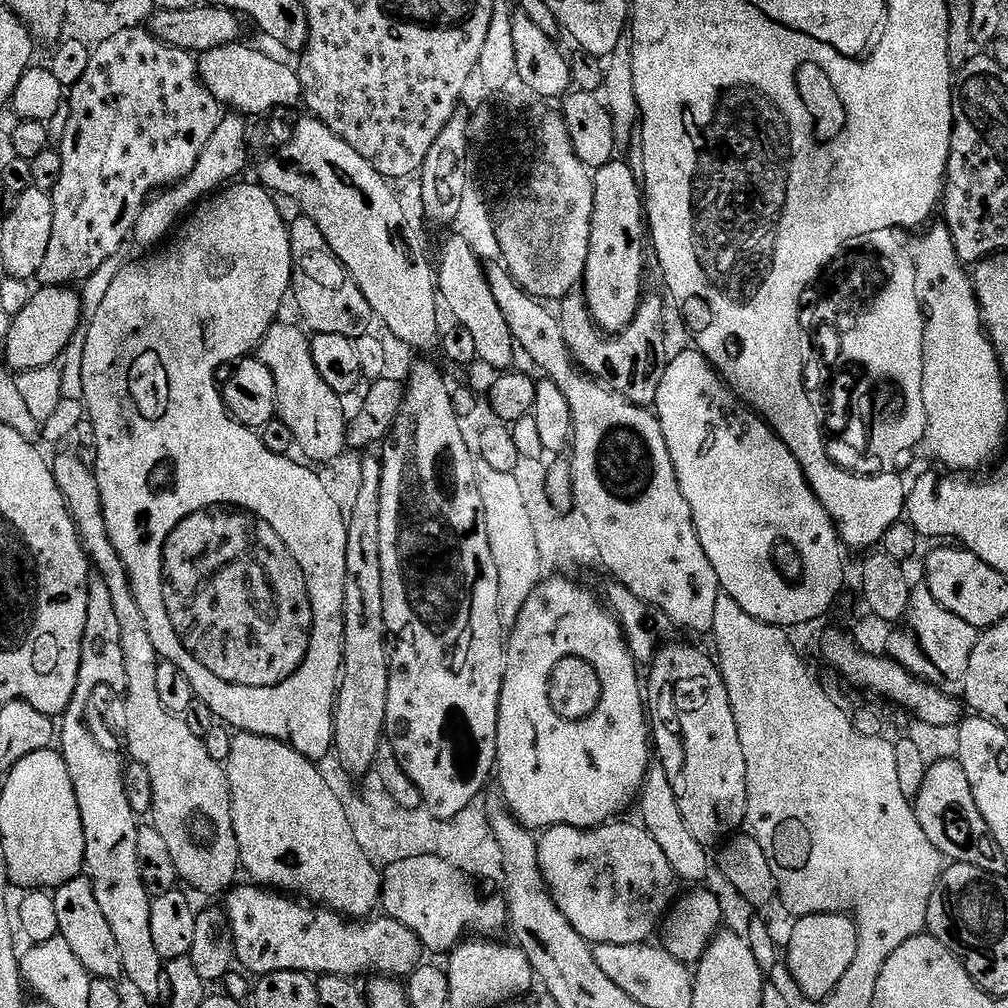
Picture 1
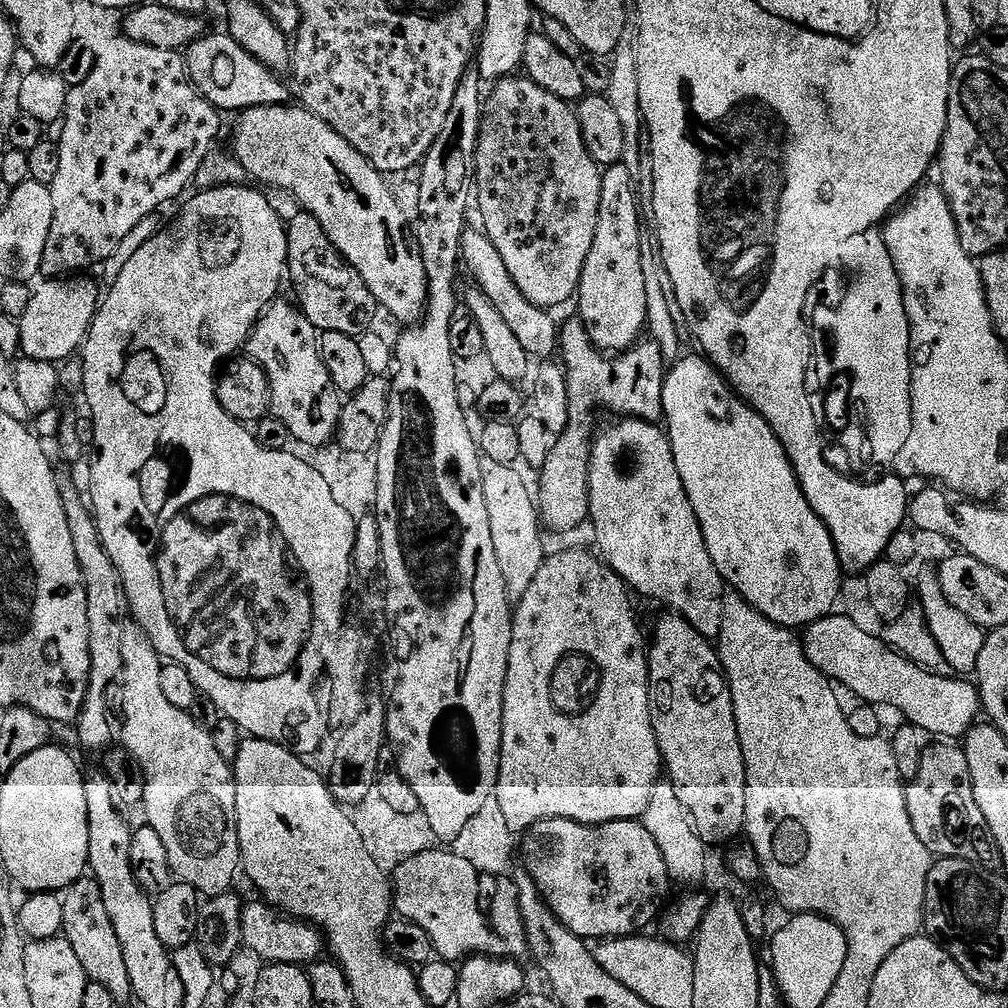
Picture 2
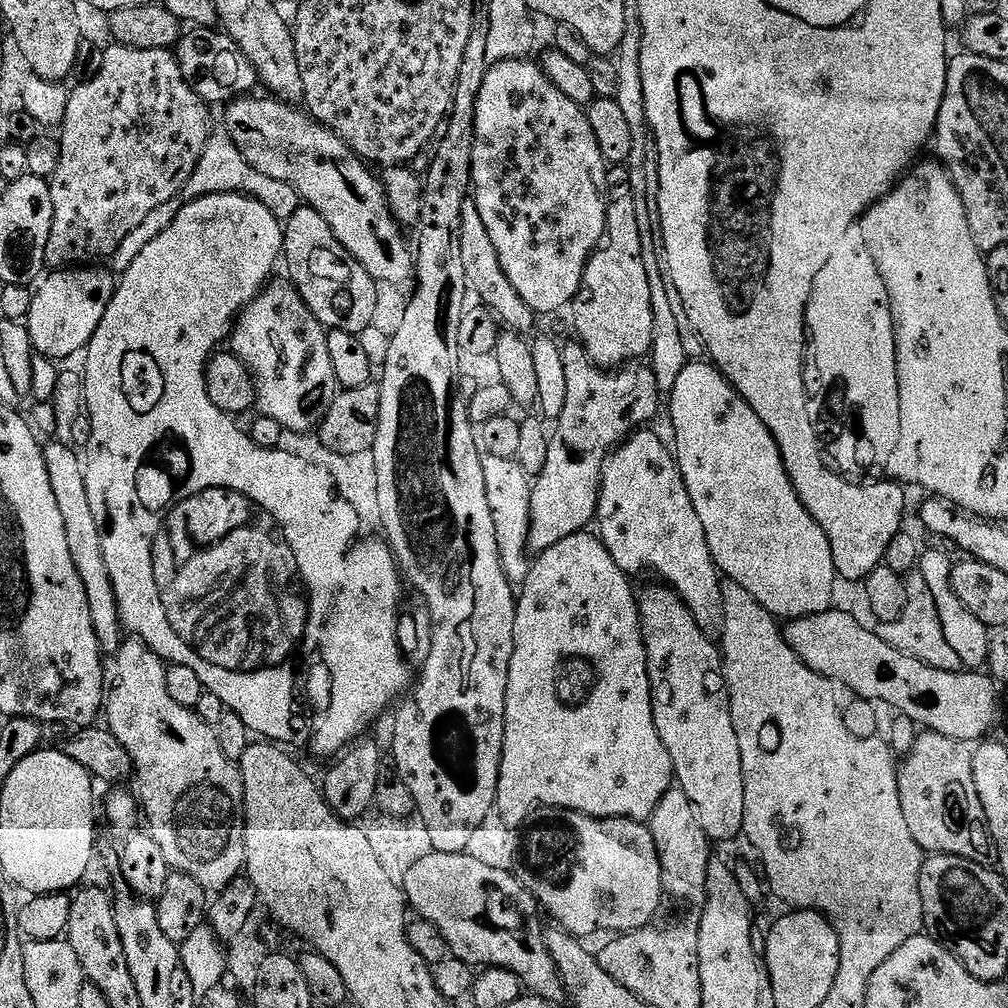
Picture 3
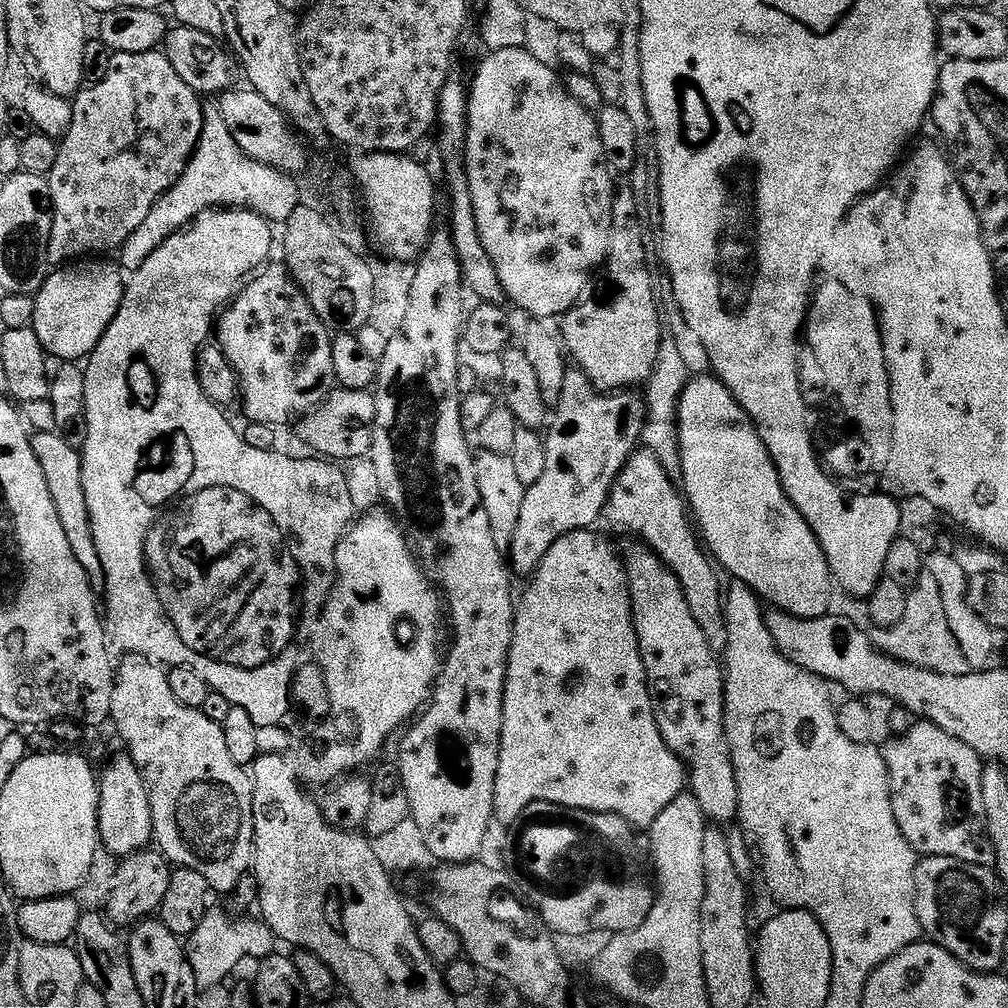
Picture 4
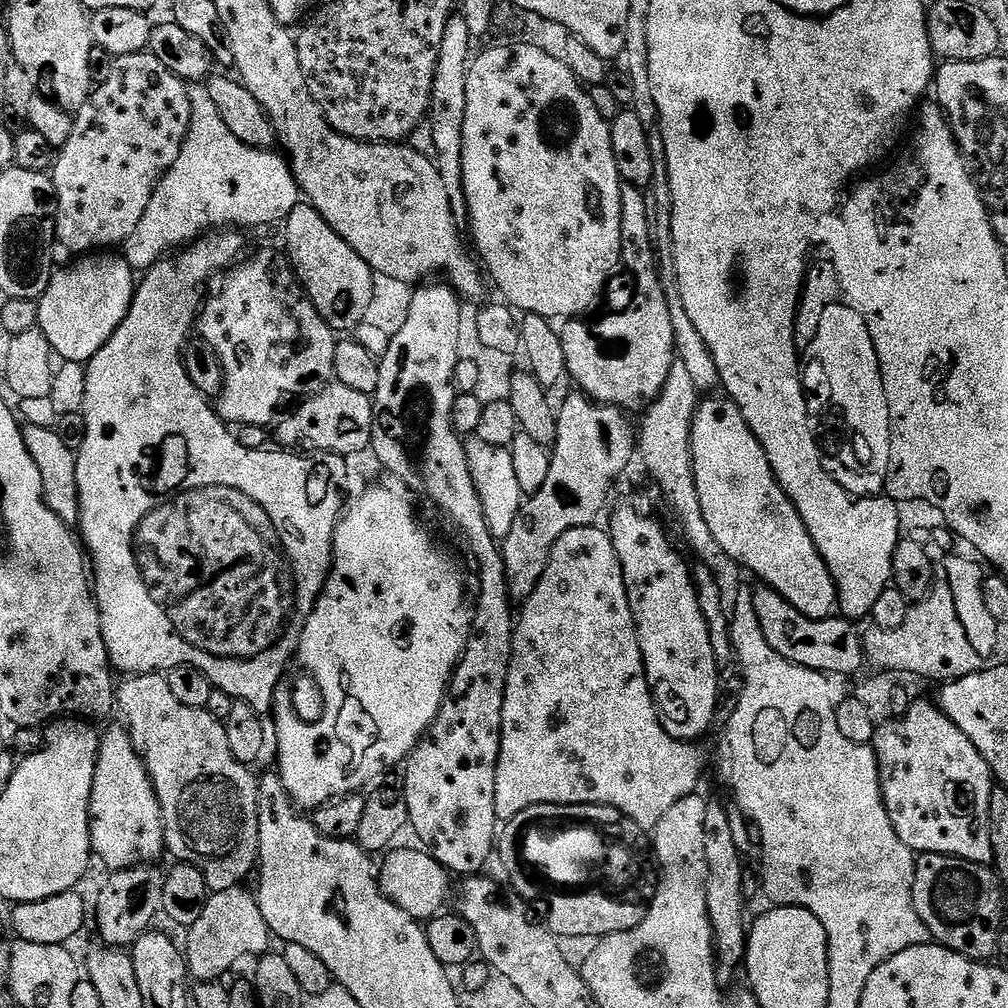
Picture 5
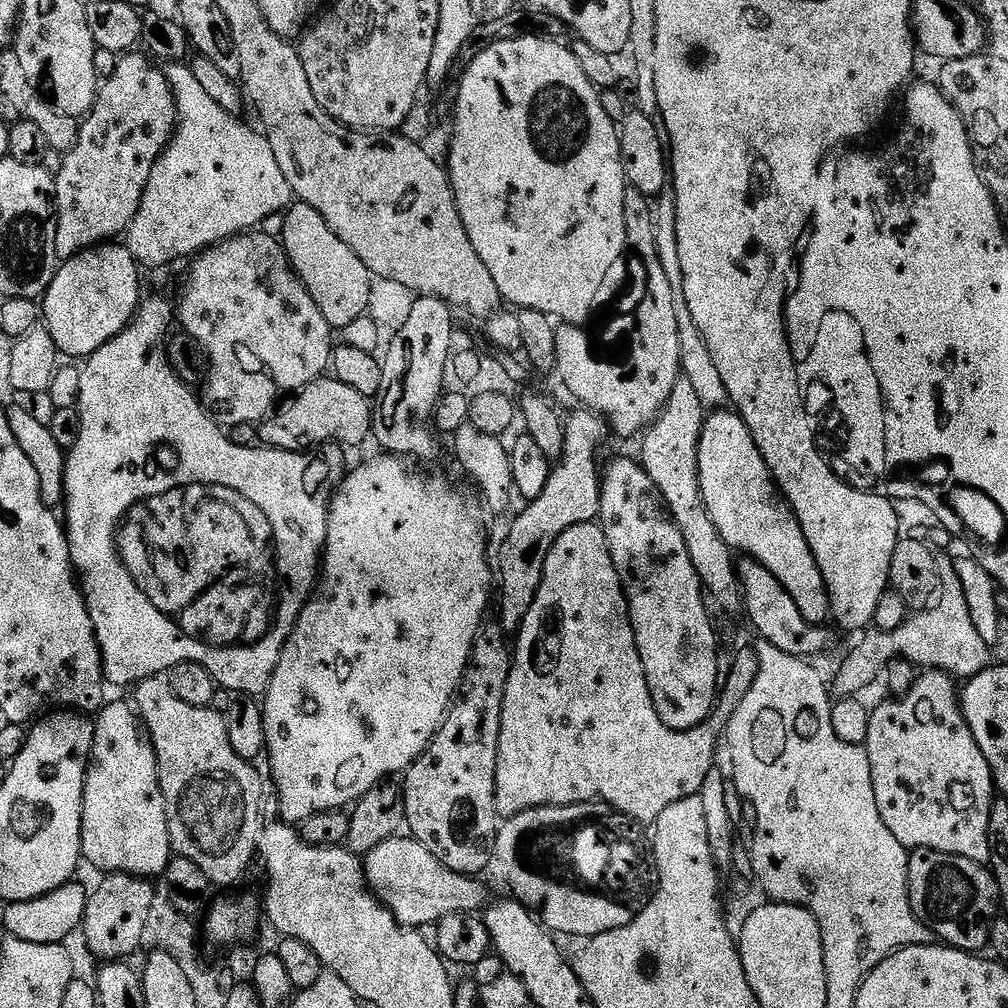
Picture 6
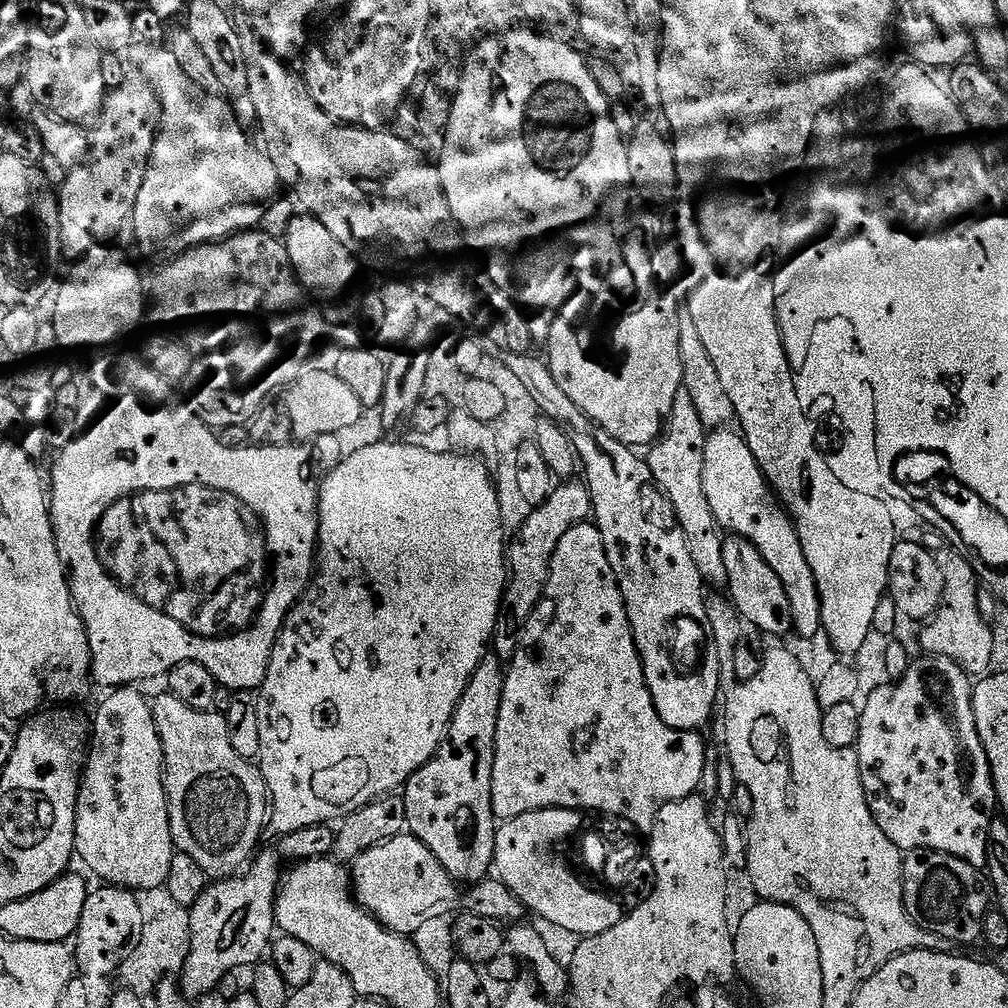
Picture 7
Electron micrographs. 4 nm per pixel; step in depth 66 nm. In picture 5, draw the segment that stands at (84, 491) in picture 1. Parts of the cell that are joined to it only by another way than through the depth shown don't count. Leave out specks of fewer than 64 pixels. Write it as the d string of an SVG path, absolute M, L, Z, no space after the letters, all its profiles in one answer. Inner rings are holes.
M132 674L125 680L128 681L118 688L118 712L128 719L126 731L132 743L142 746L144 765L162 810L165 849L173 852L177 861L196 867L212 892L243 885L251 872L253 875L260 854L260 789L257 777L252 777L253 769L238 763L231 754L225 725L212 718L206 708L182 706L182 702L170 694L170 686L163 675Z

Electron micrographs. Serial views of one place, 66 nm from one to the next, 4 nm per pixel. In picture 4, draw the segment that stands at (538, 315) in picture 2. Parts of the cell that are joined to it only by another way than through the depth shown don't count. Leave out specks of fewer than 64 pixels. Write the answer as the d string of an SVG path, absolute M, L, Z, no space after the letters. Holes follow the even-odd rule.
M449 78L446 86L442 86L442 94L438 102L438 133L440 132L440 160L444 163L444 180L448 183L448 200L452 203L452 224L450 231L454 250L458 254L460 269L464 275L467 291L477 297L477 301L485 304L505 303L504 287L498 278L498 270L494 270L494 262L490 262L490 254L486 254L486 246L482 246L482 234L478 234L478 218L474 218L474 194L470 194L468 181L468 158L464 154L468 137L468 93L469 85L457 78Z

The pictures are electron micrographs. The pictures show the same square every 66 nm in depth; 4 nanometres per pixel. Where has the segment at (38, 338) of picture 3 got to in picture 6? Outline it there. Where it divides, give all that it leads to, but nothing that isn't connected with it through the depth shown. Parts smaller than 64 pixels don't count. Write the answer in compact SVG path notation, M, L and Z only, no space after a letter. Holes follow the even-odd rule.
M105 242L63 261L42 297L42 324L56 343L57 353L87 358L114 339L142 303L140 275L140 265L120 242Z

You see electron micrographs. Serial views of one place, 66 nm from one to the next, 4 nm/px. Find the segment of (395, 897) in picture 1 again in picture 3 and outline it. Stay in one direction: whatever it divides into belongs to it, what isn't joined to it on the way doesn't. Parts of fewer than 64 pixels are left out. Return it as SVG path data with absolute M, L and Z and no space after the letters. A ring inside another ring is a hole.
M430 851L407 871L402 887L407 907L411 911L413 908L419 919L430 922L438 928L442 938L446 938L449 953L453 957L472 966L484 964L480 966L485 969L505 968L507 972L517 976L521 985L531 995L540 996L554 1006L565 1003L564 983L554 966L554 960L550 958L545 933L543 931L540 933L539 926L531 924L520 913L534 908L532 894L511 871L496 870L491 866L486 866L478 858L470 856L467 851L454 854Z

